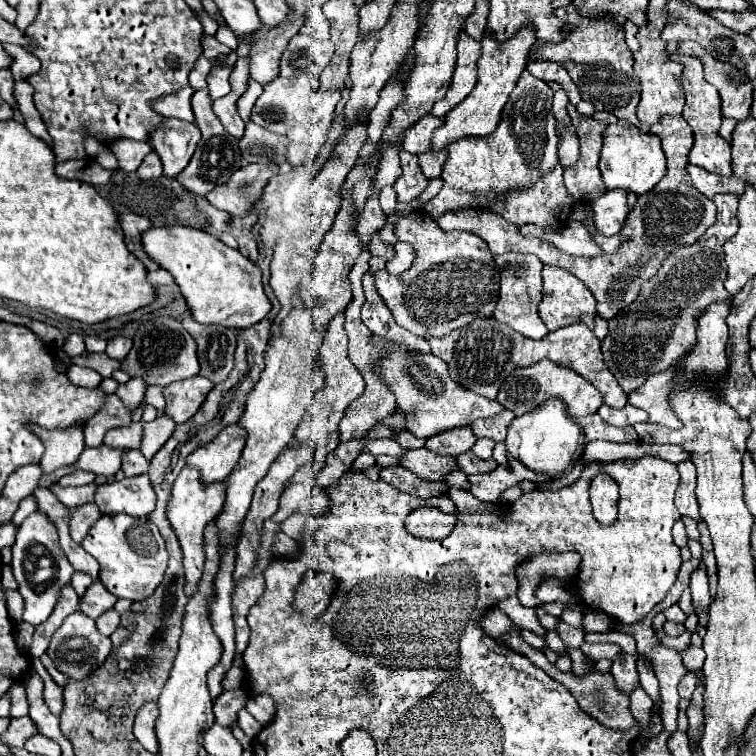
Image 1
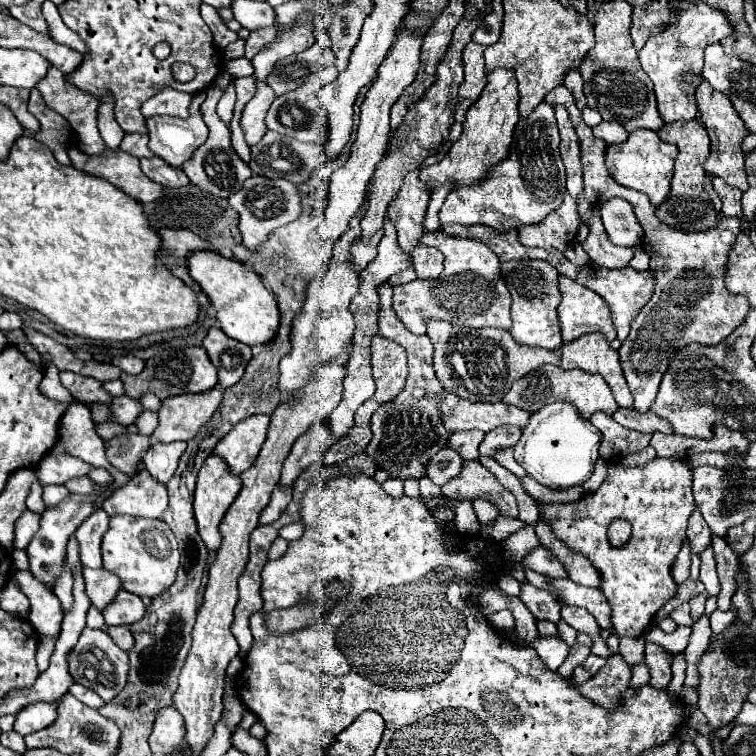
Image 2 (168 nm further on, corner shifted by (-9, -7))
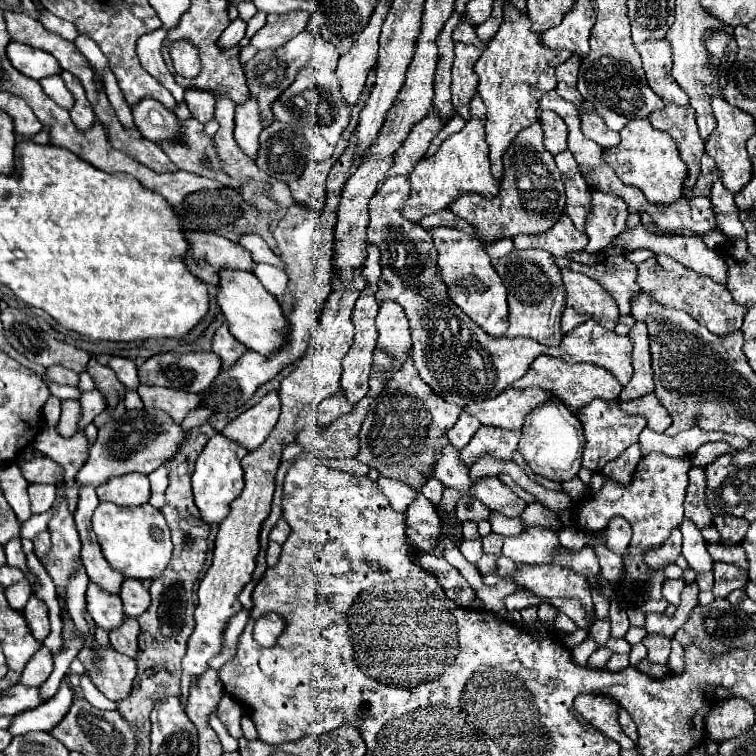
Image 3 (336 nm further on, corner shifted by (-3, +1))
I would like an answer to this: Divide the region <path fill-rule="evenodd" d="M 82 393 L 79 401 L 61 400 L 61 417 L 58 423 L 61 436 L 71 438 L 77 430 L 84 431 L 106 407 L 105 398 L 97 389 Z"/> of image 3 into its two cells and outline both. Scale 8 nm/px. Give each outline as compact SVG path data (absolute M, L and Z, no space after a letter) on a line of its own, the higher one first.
M97 389L82 392L79 398L81 417L78 422L78 431L84 431L90 422L94 422L94 418L101 414L106 407L106 401L103 394L100 394Z
M61 400L61 417L58 423L58 432L61 436L71 438L78 429L80 404L77 400Z

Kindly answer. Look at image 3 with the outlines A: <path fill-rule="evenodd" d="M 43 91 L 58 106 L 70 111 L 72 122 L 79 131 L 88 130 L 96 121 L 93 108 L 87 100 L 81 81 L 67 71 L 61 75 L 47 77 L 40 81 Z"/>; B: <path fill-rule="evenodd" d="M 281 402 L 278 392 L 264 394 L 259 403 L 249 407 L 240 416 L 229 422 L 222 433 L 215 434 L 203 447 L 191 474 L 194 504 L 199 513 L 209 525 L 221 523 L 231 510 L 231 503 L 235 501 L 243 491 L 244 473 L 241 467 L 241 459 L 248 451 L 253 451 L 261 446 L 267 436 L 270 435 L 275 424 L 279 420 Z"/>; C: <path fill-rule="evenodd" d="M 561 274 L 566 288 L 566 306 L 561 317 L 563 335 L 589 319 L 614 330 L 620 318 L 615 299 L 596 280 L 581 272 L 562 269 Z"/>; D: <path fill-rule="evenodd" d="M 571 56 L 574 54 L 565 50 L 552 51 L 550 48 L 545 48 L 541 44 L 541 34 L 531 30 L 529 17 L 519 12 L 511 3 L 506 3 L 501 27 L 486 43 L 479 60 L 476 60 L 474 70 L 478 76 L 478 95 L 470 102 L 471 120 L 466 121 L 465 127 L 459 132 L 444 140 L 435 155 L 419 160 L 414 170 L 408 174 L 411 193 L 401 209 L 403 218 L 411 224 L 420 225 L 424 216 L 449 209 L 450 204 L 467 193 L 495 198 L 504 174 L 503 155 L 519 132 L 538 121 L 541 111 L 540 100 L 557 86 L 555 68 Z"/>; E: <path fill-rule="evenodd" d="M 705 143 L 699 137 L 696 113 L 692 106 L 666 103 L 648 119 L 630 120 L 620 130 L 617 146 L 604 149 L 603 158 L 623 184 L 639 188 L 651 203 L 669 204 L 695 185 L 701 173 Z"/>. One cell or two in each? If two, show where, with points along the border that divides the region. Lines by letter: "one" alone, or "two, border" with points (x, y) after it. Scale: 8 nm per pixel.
A: two, border (60, 75), (66, 89), (73, 98), (70, 110)
B: two, border (222, 433), (235, 441), (248, 450)
C: one
D: two, border (478, 95), (485, 106), (484, 130), (485, 141), (489, 150), (490, 175), (499, 183)
E: two, border (648, 118), (655, 128), (664, 131), (674, 141), (687, 168), (683, 182), (685, 189)

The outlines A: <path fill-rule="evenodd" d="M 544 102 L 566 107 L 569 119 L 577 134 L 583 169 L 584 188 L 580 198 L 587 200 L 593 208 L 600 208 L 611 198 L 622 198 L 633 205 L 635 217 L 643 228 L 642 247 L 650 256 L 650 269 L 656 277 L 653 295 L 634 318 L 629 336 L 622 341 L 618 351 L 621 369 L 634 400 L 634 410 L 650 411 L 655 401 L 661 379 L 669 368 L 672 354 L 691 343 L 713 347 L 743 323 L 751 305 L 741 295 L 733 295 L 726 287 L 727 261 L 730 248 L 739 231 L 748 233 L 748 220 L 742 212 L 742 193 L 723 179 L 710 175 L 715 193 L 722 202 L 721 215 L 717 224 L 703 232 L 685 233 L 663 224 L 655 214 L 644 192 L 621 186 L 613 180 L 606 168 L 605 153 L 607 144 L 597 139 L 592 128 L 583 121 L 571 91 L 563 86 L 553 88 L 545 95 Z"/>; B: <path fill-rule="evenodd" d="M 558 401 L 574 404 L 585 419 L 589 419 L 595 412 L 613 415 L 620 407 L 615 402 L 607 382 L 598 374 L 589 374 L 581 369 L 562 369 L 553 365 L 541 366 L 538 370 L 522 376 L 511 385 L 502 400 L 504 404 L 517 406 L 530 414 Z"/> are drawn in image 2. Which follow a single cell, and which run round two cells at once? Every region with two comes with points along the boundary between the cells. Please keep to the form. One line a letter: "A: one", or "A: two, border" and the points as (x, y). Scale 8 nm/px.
A: two, border (721, 215), (734, 216), (740, 222), (742, 230)
B: one

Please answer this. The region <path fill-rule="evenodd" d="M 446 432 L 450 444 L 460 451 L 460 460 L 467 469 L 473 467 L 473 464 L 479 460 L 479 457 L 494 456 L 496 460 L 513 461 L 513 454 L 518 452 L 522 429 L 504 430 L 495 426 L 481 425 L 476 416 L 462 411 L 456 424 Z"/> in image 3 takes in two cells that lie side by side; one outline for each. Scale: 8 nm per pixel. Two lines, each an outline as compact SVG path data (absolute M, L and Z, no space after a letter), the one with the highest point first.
M462 411L456 424L446 432L450 444L455 446L457 450L463 450L473 436L475 432L482 426L476 416L469 414L468 412Z
M482 425L460 450L460 460L467 469L479 460L479 457L494 456L496 460L513 461L513 454L518 452L522 429L504 430L495 426Z

